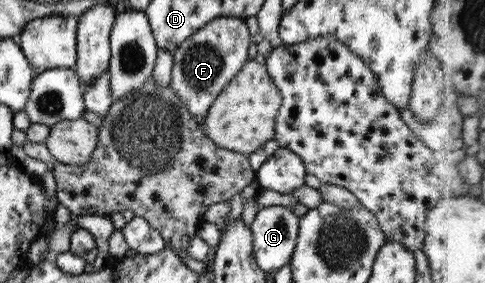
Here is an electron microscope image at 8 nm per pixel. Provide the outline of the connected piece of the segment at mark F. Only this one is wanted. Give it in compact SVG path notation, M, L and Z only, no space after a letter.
M222 16L208 22L172 51L173 66L168 86L199 123L202 124L214 100L249 60L250 42L245 20Z

